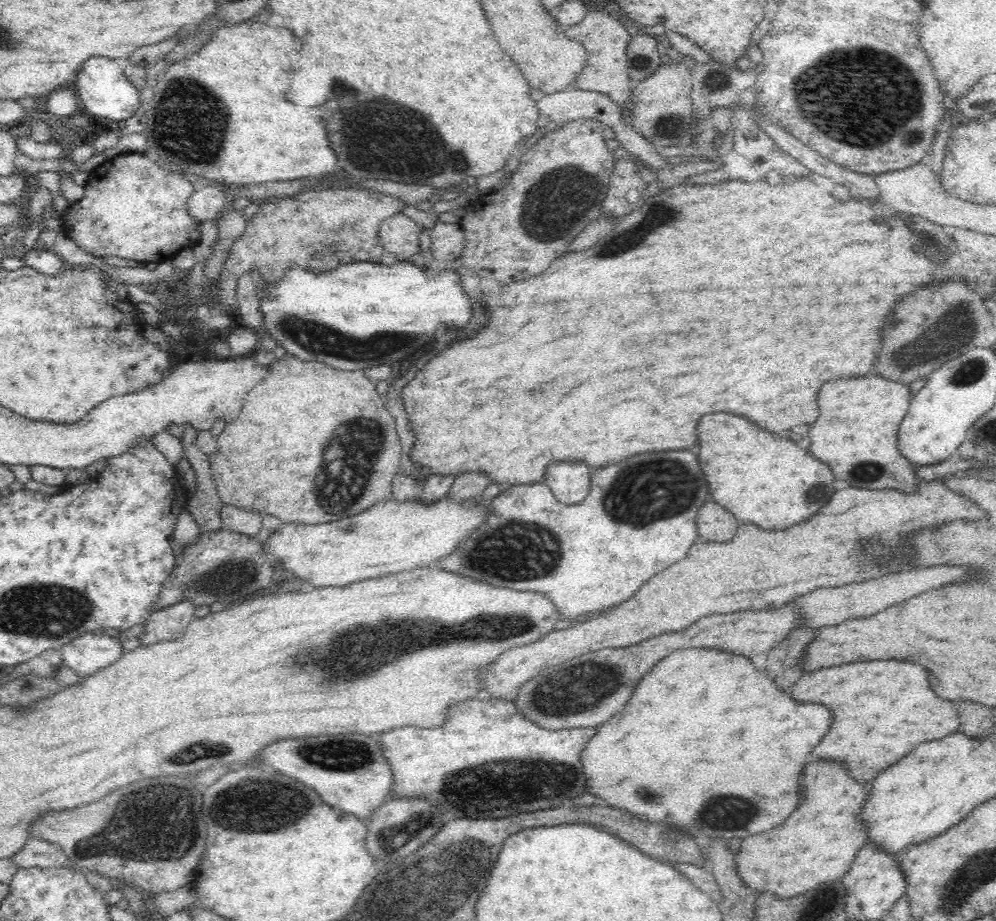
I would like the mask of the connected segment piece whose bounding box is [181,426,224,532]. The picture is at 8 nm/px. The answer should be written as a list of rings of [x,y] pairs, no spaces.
[[[186,426],[181,438],[183,456],[192,463],[197,484],[195,494],[186,508],[192,513],[192,517],[194,517],[203,532],[222,531],[224,528],[222,519],[220,519],[220,508],[224,504],[222,504],[222,499],[220,499],[220,495],[216,491],[216,483],[214,483],[208,456],[198,452],[196,446],[197,436],[198,430]]]

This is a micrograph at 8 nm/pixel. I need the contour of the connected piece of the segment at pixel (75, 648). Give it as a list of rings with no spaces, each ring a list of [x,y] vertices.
[[[97,632],[82,634],[60,648],[63,664],[80,677],[94,674],[122,656],[122,642]]]

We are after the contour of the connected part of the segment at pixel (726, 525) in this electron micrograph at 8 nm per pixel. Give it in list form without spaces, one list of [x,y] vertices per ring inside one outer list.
[[[706,502],[696,516],[696,527],[700,540],[726,542],[732,540],[738,530],[738,522],[734,516],[730,516],[728,510],[724,510],[716,502]]]

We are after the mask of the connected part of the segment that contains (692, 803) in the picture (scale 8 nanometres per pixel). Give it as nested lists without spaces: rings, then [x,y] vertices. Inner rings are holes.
[[[714,648],[676,650],[656,663],[656,666],[652,666],[648,670],[648,674],[644,674],[644,678],[640,680],[639,684],[640,686],[636,686],[634,689],[634,696],[628,700],[628,706],[624,706],[624,710],[620,714],[616,714],[610,722],[606,722],[582,752],[582,764],[586,770],[586,778],[588,778],[588,790],[592,794],[604,798],[610,804],[609,807],[624,808],[640,818],[646,818],[648,822],[664,822],[664,828],[670,826],[671,830],[674,831],[675,828],[684,828],[684,833],[688,830],[690,822],[698,820],[706,812],[708,802],[718,798],[720,794],[732,794],[732,796],[748,800],[756,806],[764,806],[764,808],[760,808],[758,832],[764,832],[764,830],[770,830],[772,826],[778,826],[782,820],[788,818],[788,814],[792,814],[792,810],[796,810],[796,806],[798,806],[798,792],[796,790],[800,788],[800,776],[802,776],[802,770],[806,766],[806,758],[820,744],[820,740],[824,738],[824,734],[832,726],[834,716],[824,704],[796,702],[790,694],[780,690],[770,678],[760,678],[758,670],[754,668],[754,664],[746,656],[736,656],[736,654],[714,650]],[[772,754],[778,754],[780,760],[764,760],[764,758],[772,758]]]

